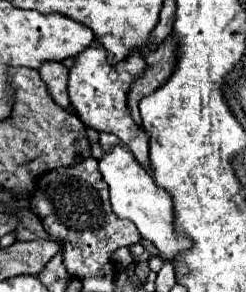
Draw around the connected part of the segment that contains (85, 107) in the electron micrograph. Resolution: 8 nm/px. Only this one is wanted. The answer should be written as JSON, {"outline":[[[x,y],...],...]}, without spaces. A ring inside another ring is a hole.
{"outline":[[[101,45],[89,47],[83,53],[75,57],[75,65],[69,71],[69,97],[71,105],[77,111],[77,117],[83,121],[85,127],[91,127],[99,133],[113,133],[119,137],[121,143],[127,145],[127,149],[133,153],[137,163],[143,169],[149,169],[149,143],[147,133],[133,121],[131,111],[127,107],[127,93],[129,85],[139,79],[145,73],[147,65],[141,53],[131,53],[125,61],[117,65],[109,65],[105,59],[105,49]]]}

